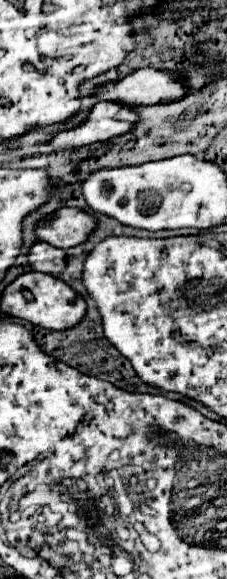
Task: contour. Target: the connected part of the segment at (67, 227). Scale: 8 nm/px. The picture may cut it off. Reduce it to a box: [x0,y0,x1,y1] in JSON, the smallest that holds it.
[36,208,98,248]

